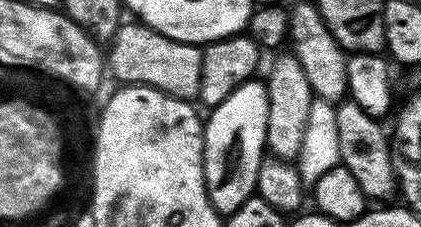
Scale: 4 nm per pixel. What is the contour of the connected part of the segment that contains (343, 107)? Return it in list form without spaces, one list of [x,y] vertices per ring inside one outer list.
[[[346,98],[336,105],[337,117],[335,118],[335,126],[339,134],[339,154],[341,155],[340,167],[351,170],[352,176],[359,181],[359,186],[363,186],[363,194],[370,201],[385,202],[389,195],[396,193],[399,188],[397,181],[397,172],[393,168],[393,149],[391,147],[390,133],[385,133],[385,128],[378,117],[367,114],[363,110],[363,106],[359,106],[351,98]]]

